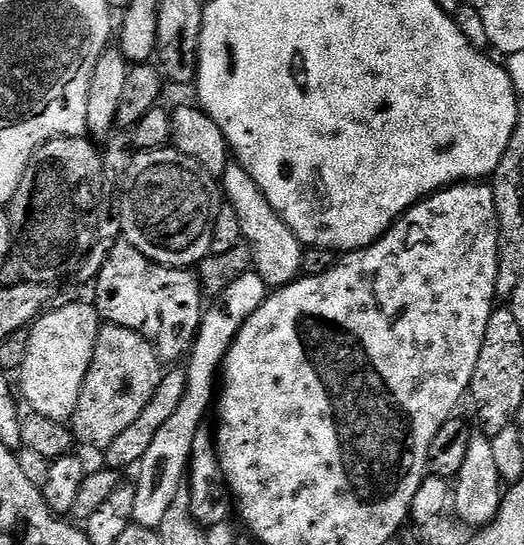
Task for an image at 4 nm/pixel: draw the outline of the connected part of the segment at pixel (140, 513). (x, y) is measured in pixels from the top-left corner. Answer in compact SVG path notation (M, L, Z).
M247 272L233 280L226 291L213 299L214 307L207 309L202 316L194 345L190 347L188 363L185 365L186 391L184 400L180 400L180 408L160 428L160 433L152 440L148 452L144 452L142 461L137 467L136 504L134 505L134 522L139 526L151 528L161 527L164 516L168 516L168 508L179 501L184 483L188 478L192 444L203 429L202 421L206 418L206 409L216 402L216 387L220 382L222 363L226 361L228 352L236 340L240 328L256 308L260 308L262 299L267 297L268 287L257 272Z

